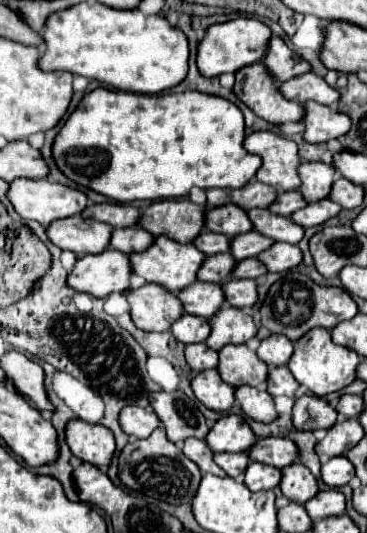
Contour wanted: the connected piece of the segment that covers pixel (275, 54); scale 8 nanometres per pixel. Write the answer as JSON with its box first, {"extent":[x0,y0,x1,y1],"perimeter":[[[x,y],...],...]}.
{"extent":[264,36,312,86],"perimeter":[[[280,36],[272,38],[270,50],[264,58],[264,64],[270,70],[270,74],[274,76],[278,86],[286,80],[292,80],[292,78],[312,70],[312,66],[306,60],[302,60],[296,52],[292,52]]]}

